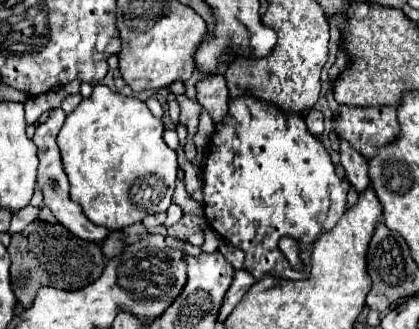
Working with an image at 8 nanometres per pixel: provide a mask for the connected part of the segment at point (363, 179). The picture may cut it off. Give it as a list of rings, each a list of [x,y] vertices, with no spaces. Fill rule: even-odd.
[[[340,141],[340,163],[346,169],[350,183],[356,187],[358,193],[362,193],[370,183],[368,159],[362,157],[356,149],[350,149],[348,141]]]

